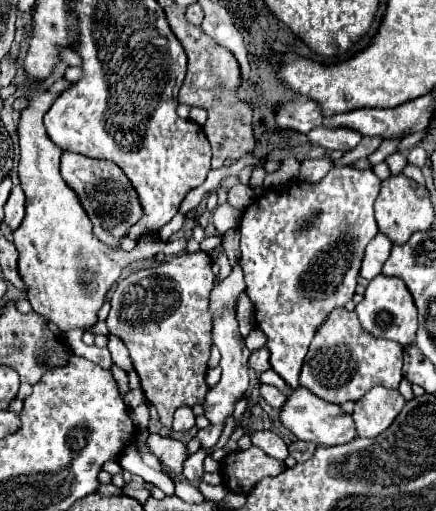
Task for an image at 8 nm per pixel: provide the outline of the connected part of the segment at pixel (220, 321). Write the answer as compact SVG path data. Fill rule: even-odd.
M236 265L226 279L216 279L214 281L214 287L210 291L212 343L220 349L222 379L214 387L210 387L210 391L206 393L206 399L204 399L204 415L210 419L212 425L206 431L198 431L196 437L200 439L200 445L206 451L210 451L218 443L220 433L222 433L222 427L224 427L224 419L228 415L232 415L236 399L240 399L246 393L248 383L250 383L250 377L248 377L248 357L250 357L250 351L244 345L244 339L242 339L242 335L238 331L238 321L236 321L236 297L244 289L246 289L244 275L242 275L242 269Z

